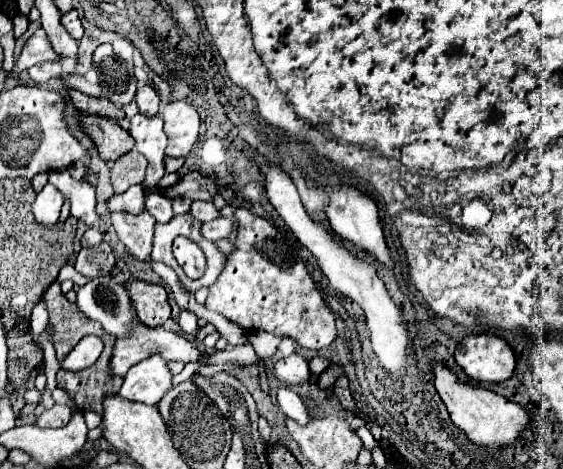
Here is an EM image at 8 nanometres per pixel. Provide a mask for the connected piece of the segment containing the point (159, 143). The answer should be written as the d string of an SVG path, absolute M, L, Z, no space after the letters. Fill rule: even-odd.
M135 114L129 120L129 134L135 140L134 149L149 160L147 178L143 182L143 188L149 188L149 190L157 188L159 180L165 176L163 156L165 156L167 136L163 130L163 118L159 114L157 116Z

